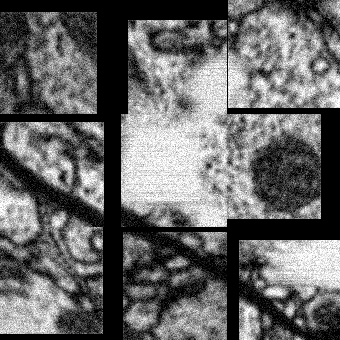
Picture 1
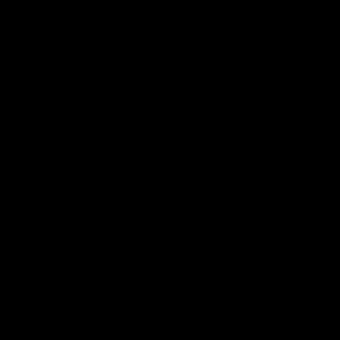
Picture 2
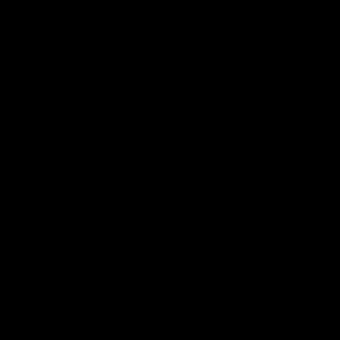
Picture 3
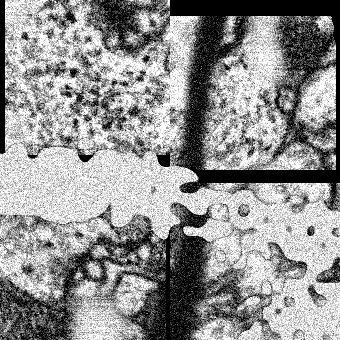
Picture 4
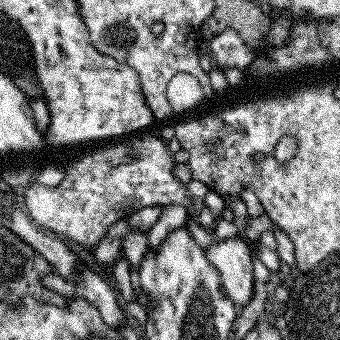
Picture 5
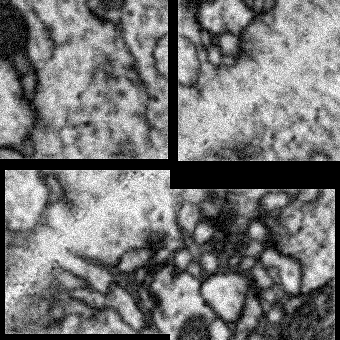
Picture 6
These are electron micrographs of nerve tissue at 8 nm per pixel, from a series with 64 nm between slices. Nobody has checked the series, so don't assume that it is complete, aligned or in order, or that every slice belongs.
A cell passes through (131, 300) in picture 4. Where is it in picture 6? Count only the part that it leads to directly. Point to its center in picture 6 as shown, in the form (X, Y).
(226, 293)

